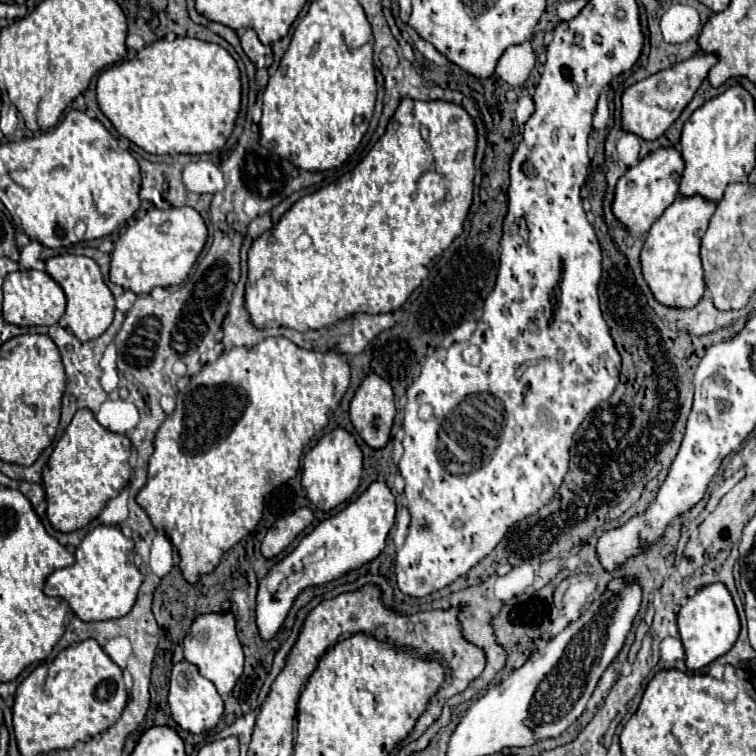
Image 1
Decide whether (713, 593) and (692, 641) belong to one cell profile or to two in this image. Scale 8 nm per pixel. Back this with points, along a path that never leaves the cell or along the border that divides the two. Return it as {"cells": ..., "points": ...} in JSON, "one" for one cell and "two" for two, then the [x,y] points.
{"cells":"one","points":[[697,645]]}

